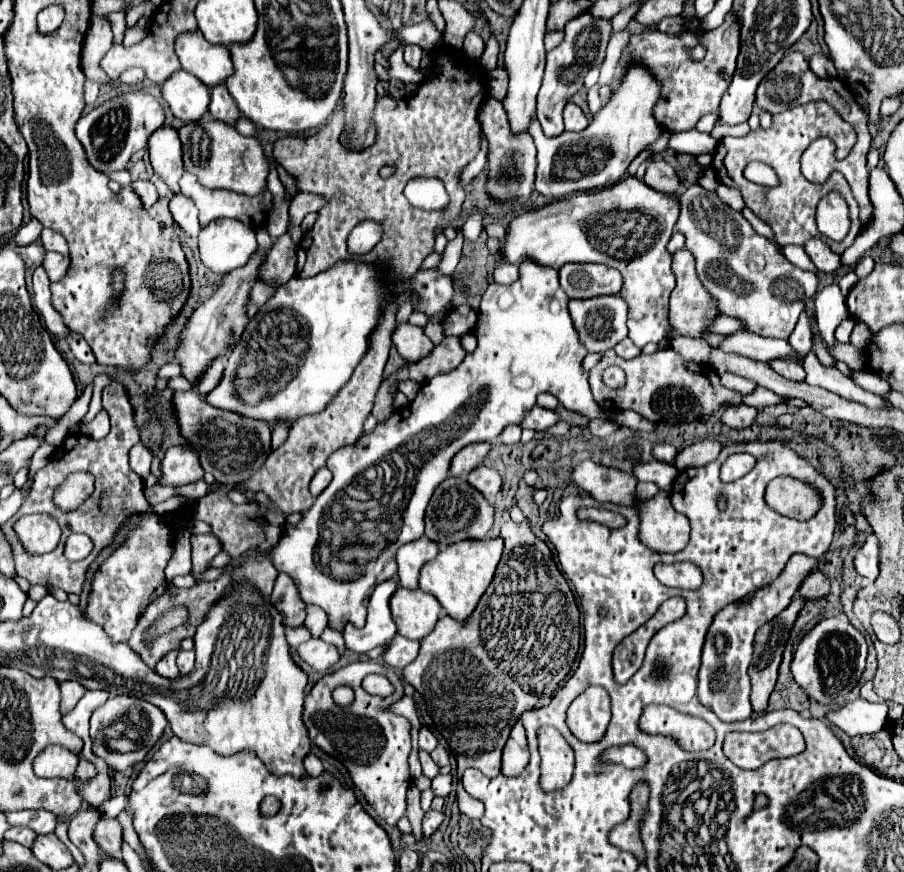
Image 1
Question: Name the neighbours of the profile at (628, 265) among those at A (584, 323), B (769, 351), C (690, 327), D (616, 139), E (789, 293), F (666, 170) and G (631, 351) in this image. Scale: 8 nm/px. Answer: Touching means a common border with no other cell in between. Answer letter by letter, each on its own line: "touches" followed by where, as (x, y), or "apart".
A: touches (626, 312)
B: apart
C: touches (671, 291)
D: touches (562, 198)
E: touches (679, 212)
F: touches (658, 190)
G: touches (633, 342)

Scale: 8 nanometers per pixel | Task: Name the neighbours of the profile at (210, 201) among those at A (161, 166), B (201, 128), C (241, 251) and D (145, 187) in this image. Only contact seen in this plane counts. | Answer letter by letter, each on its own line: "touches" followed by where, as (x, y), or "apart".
A: touches (179, 181)
B: touches (222, 189)
C: touches (231, 218)
D: apart

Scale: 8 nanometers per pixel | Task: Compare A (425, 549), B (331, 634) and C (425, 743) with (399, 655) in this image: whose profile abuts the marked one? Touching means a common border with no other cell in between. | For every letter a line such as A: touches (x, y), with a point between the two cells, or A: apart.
A: apart
B: apart
C: apart

